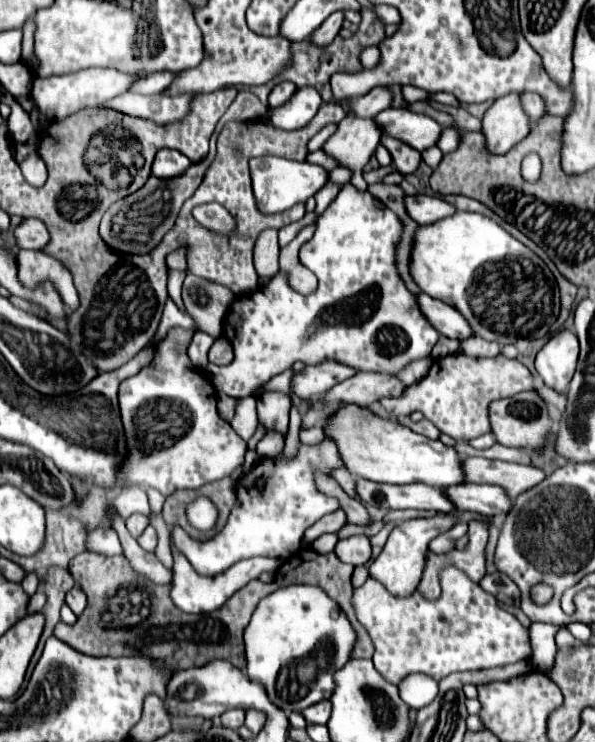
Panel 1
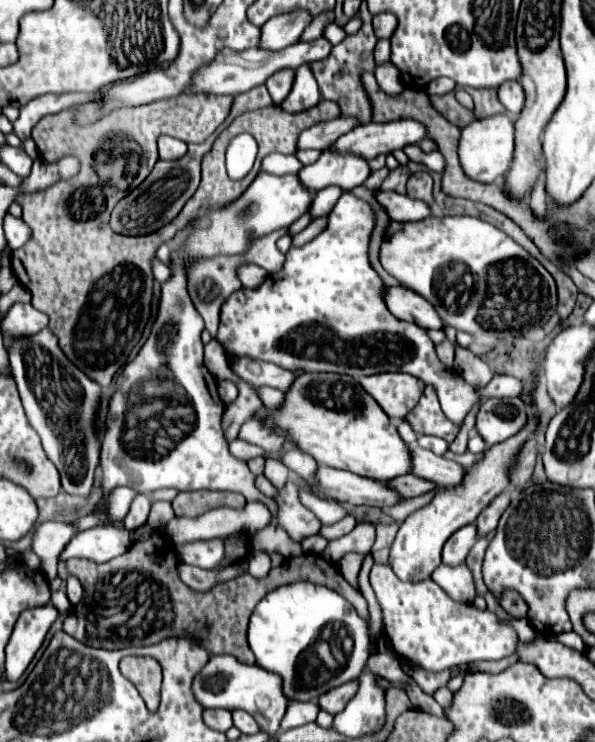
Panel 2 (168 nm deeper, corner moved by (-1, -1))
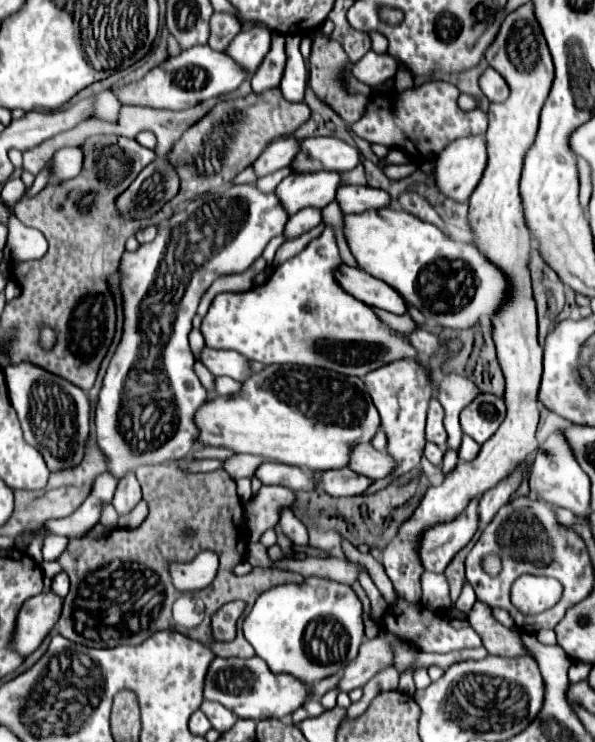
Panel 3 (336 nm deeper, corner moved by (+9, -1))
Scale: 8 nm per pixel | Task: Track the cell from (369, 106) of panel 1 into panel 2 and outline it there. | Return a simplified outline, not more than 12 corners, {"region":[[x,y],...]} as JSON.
{"region":[[334,118],[304,130],[298,150],[326,150],[344,132],[352,118]]}

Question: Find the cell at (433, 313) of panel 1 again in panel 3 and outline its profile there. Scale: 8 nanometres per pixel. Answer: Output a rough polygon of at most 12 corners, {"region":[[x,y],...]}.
{"region":[[344,264],[340,286],[374,308],[408,314],[406,300],[386,282]]}

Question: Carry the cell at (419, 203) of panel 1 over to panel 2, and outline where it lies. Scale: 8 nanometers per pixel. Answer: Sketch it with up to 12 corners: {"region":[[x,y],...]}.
{"region":[[374,192],[390,220],[416,222],[430,216],[424,202],[398,192]]}

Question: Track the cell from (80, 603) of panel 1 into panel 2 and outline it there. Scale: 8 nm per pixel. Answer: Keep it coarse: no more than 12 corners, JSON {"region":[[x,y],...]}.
{"region":[[74,576],[66,580],[66,594],[72,606],[82,598],[82,586]]}

